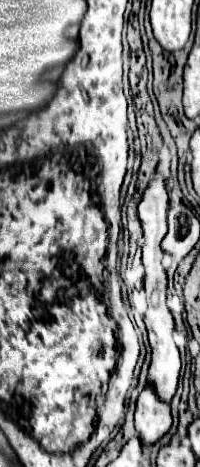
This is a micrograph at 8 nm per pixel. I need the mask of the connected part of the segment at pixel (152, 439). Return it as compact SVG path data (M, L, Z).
M145 388L137 400L135 410L135 430L143 448L159 442L171 428L171 408L155 400L155 394L149 394Z

